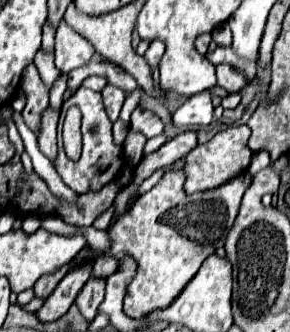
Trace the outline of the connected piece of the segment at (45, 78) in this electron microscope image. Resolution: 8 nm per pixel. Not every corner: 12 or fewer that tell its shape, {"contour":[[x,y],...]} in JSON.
{"contour":[[41,53],[33,63],[41,81],[51,89],[61,77],[53,55]]}

